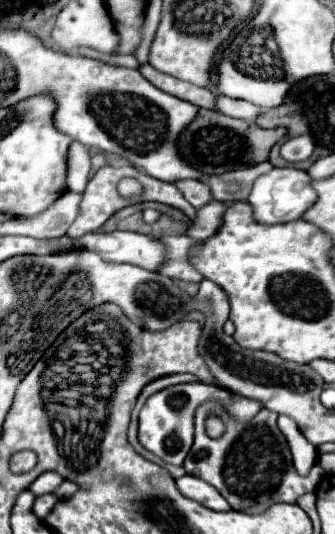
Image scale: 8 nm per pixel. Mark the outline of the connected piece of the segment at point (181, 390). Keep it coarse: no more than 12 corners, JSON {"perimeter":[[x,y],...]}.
{"perimeter":[[199,381],[171,385],[145,401],[139,443],[181,465],[193,445],[193,413],[219,399],[249,421],[259,401]]}

